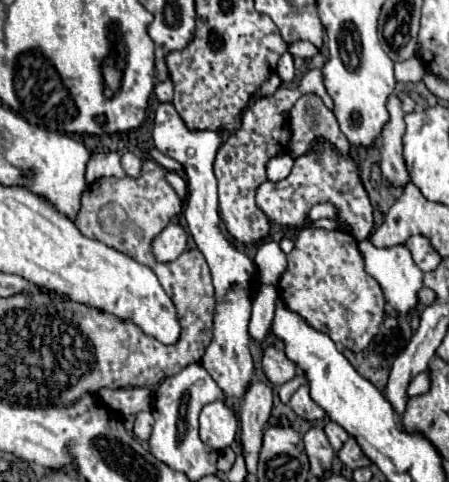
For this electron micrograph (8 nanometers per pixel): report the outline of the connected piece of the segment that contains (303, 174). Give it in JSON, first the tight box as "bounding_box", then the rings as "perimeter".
{"bounding_box":[256,142,374,240],"perimeter":[[[316,142],[312,154],[296,158],[288,178],[280,182],[264,182],[256,192],[256,202],[258,202],[258,208],[270,218],[270,222],[280,226],[298,228],[304,224],[308,210],[316,202],[332,202],[340,212],[340,220],[352,226],[356,240],[368,240],[374,230],[372,204],[358,178],[356,164],[350,158],[338,156],[324,142]]]}

